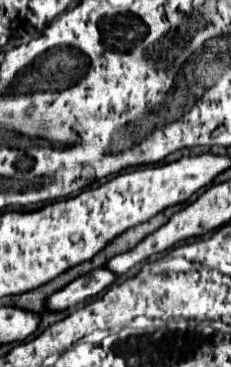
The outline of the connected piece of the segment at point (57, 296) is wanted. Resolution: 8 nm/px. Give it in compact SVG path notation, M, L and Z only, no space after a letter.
M106 265L98 267L78 279L74 279L70 285L66 285L64 289L60 289L58 293L54 293L52 297L48 297L46 305L52 311L62 311L62 309L70 309L90 297L100 295L106 287L110 287L114 281L118 279L118 275L114 271L110 271Z

